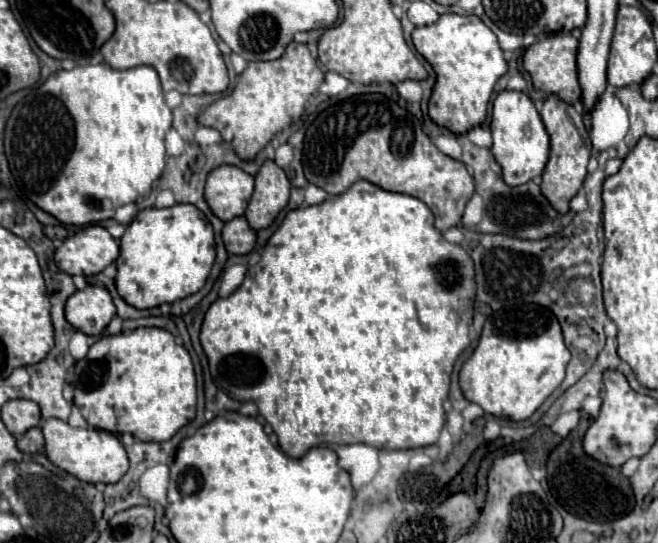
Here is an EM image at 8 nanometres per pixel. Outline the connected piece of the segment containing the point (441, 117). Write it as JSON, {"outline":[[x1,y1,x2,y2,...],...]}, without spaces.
{"outline":[[442,14,438,22,416,28,412,42,436,72,436,86,428,104,430,118,454,134,466,134,470,128,482,124,494,84,508,70,496,34,474,14]]}

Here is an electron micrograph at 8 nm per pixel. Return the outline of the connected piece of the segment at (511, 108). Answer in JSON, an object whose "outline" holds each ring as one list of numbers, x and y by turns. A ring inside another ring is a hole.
{"outline":[[502,90,492,106,492,152,496,162,502,166,502,178,510,186,530,182,534,176,540,176,550,154,550,138,544,128,544,122,534,108,534,102,526,92]]}

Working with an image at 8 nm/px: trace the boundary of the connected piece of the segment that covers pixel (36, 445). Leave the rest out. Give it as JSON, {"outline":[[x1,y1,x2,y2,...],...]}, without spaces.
{"outline":[[32,428,24,436,18,436,18,448,22,452,30,452,30,454,44,452,44,436,42,436,40,428]]}

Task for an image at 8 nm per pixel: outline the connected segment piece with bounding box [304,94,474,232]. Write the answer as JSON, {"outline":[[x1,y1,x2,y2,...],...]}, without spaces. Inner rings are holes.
{"outline":[[382,94,352,96,328,106,316,116,316,120,306,130,304,174,312,184,324,188,328,194,342,194,356,180,364,178,384,190,402,192,420,198,436,216,436,228,440,232,446,232,448,228,460,224,464,206,474,194,474,178,468,174,466,166,460,160,442,154,432,144,432,140,424,134,418,118]]}

